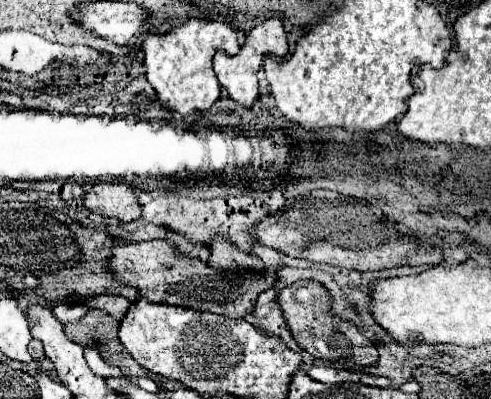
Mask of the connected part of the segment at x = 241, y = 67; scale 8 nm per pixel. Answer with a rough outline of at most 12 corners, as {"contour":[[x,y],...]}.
{"contour":[[280,19],[248,31],[238,55],[214,55],[220,87],[252,107],[264,57],[288,53]]}

